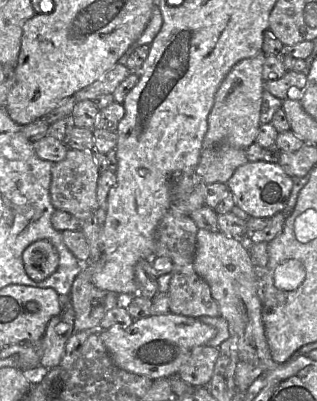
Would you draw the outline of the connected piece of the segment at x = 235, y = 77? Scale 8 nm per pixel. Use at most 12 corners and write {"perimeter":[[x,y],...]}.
{"perimeter":[[265,56],[240,60],[208,115],[203,149],[255,142]]}

